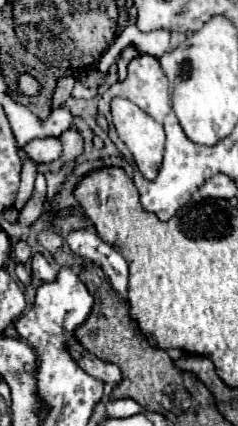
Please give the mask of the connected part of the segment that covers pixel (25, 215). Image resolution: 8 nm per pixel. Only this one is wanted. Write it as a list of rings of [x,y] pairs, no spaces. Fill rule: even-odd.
[[[36,175],[34,193],[32,193],[30,201],[24,205],[24,209],[20,211],[18,223],[22,223],[22,225],[32,225],[32,221],[36,221],[36,219],[42,215],[44,203],[46,203],[46,179],[44,179],[44,175]]]

